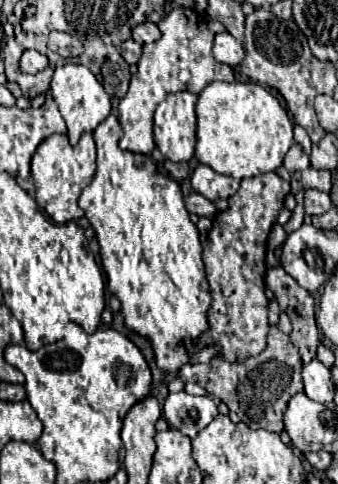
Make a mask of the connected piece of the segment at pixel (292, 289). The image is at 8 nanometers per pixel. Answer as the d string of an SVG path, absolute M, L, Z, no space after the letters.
M283 267L267 269L265 283L275 293L281 311L291 319L291 343L297 347L301 361L309 363L319 347L313 295L305 287L301 287Z

